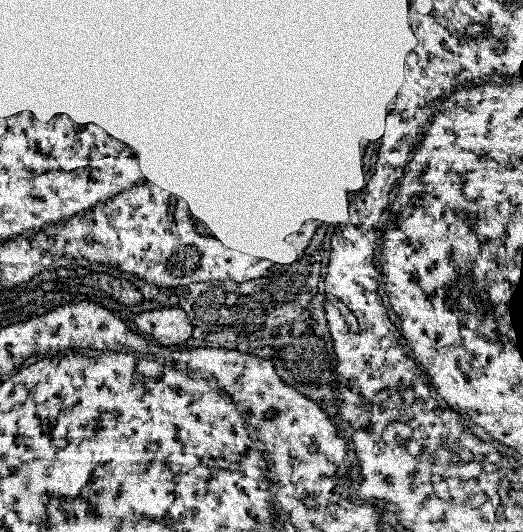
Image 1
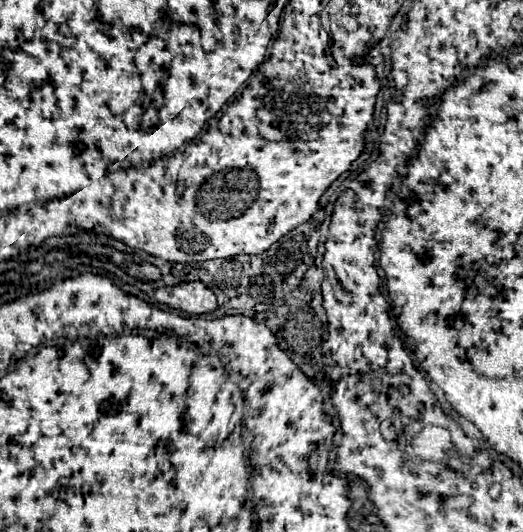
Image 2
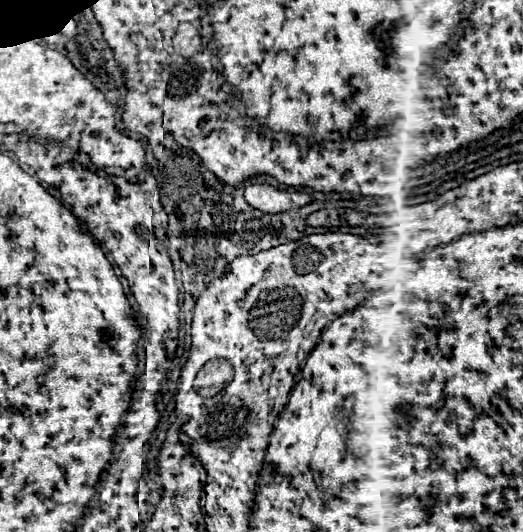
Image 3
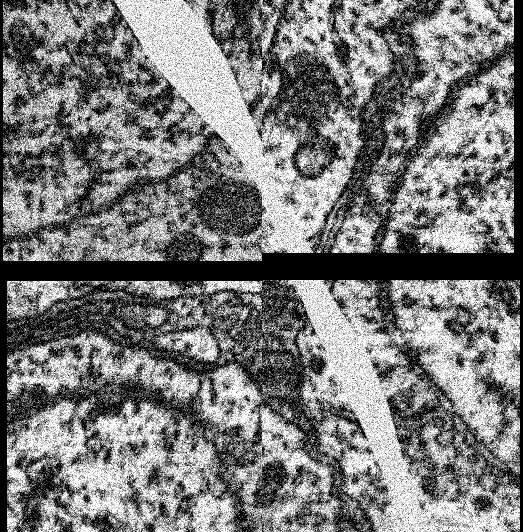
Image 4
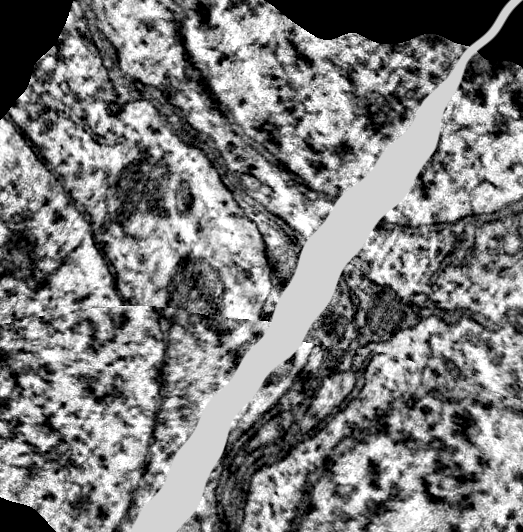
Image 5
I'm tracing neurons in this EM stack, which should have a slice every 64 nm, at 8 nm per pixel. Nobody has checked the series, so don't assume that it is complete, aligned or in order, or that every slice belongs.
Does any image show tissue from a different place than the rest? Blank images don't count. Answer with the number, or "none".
none

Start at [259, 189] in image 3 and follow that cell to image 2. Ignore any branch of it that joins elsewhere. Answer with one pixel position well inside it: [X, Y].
[193, 298]

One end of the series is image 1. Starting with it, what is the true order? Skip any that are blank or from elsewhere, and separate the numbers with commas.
1, 2, 5, 4, 3

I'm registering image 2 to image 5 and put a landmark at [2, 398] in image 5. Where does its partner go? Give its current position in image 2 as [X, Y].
[25, 45]

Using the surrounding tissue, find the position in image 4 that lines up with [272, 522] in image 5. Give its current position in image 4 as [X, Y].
[63, 364]

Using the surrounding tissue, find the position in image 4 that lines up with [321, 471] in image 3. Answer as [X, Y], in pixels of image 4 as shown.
[239, 27]

